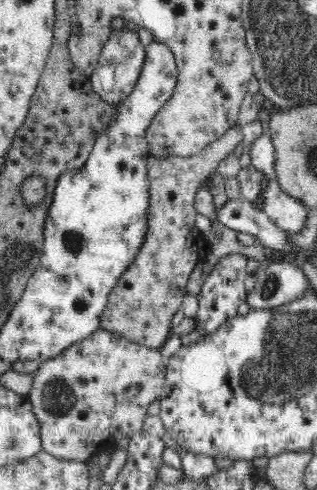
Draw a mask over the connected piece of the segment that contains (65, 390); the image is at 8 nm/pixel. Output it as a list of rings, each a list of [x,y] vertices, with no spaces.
[[[98,329],[53,359],[43,362],[33,374],[28,400],[40,424],[41,445],[45,453],[64,461],[87,462],[94,454],[111,448],[116,440],[130,439],[140,432],[147,408],[159,399],[165,386],[167,366],[160,351]]]

